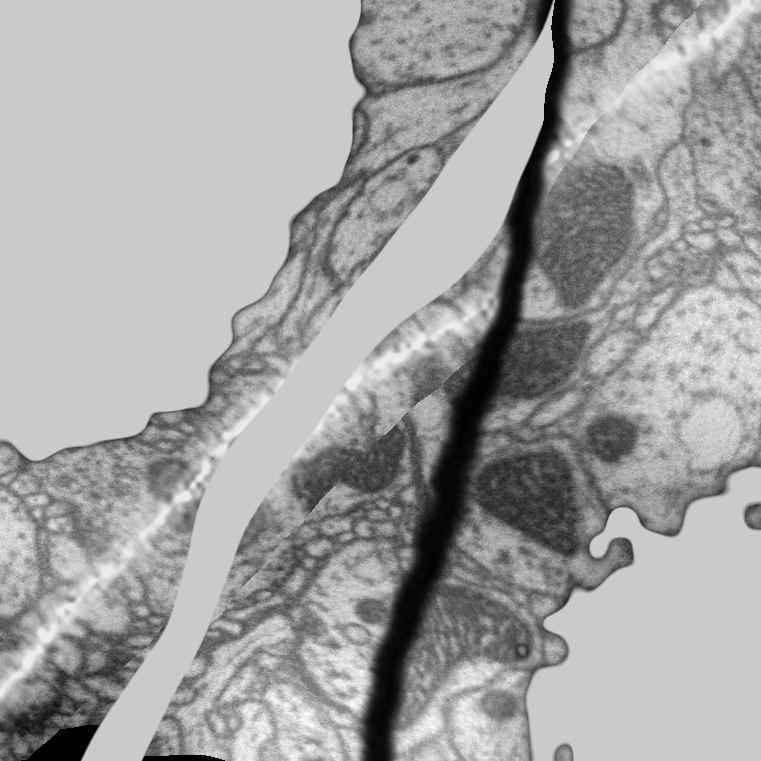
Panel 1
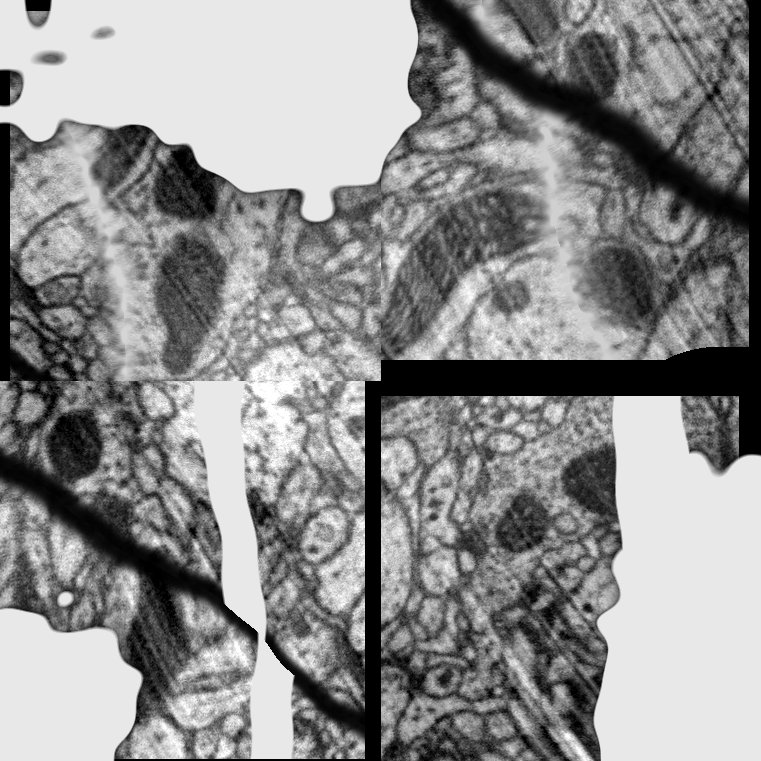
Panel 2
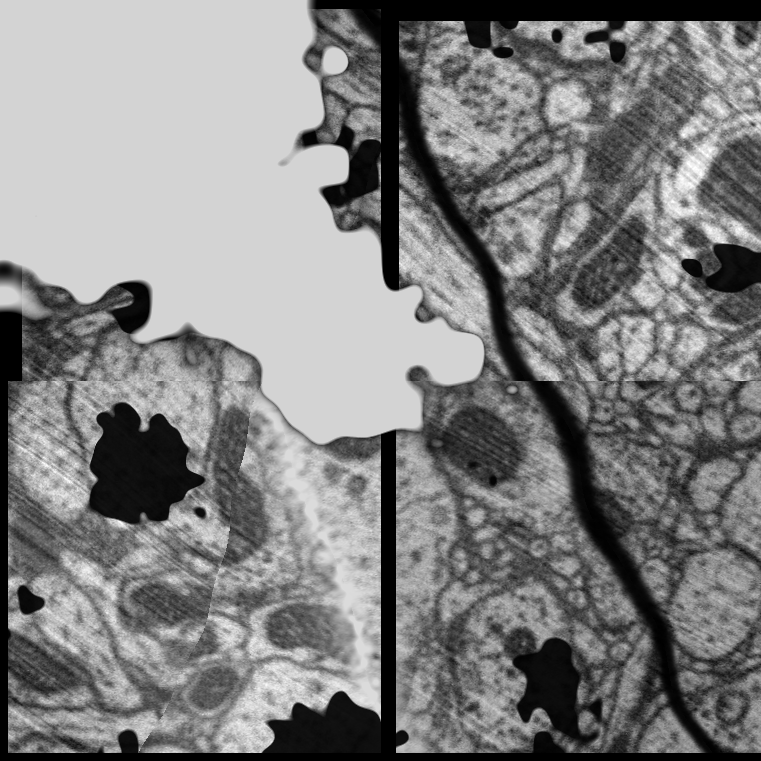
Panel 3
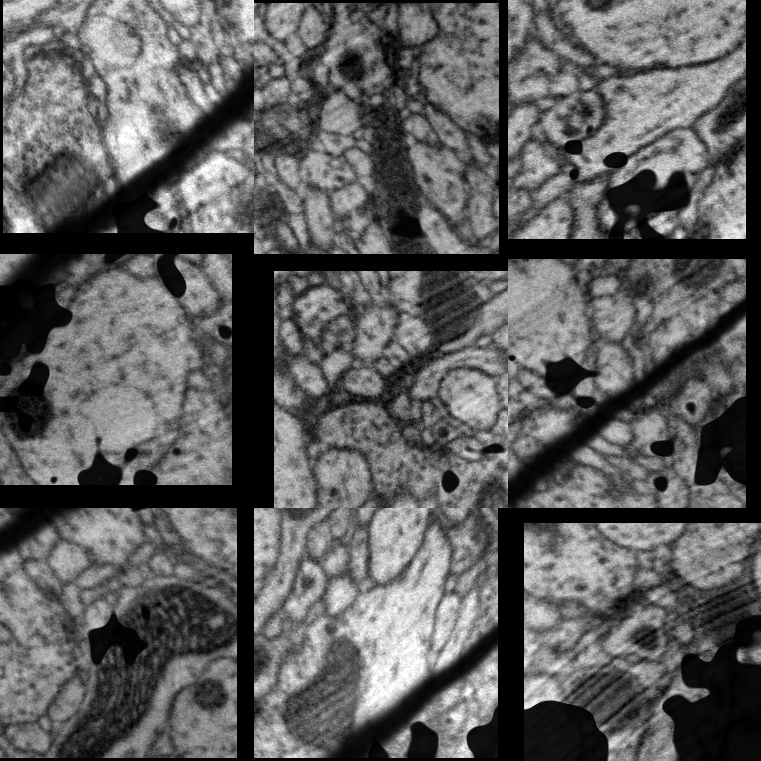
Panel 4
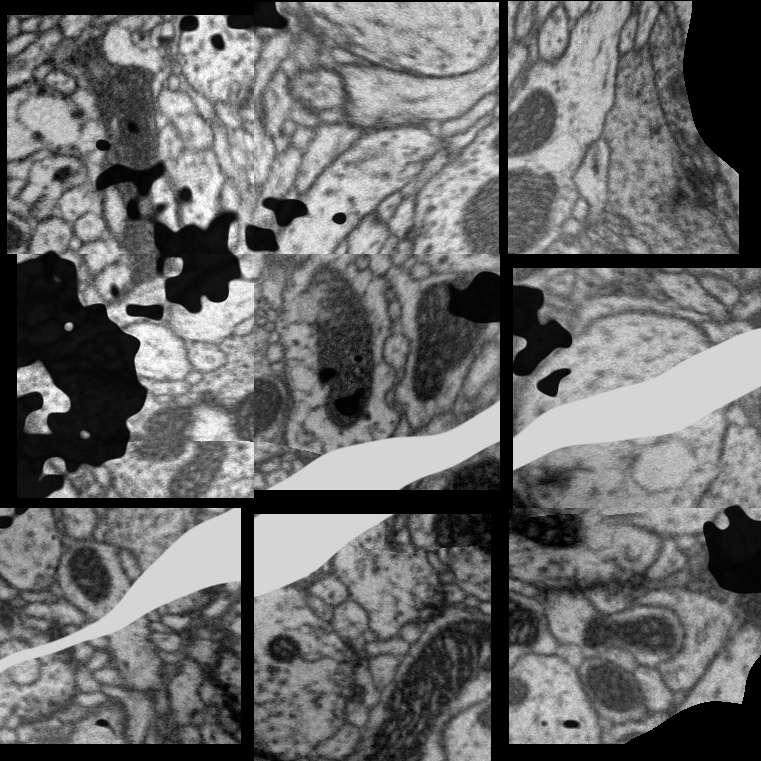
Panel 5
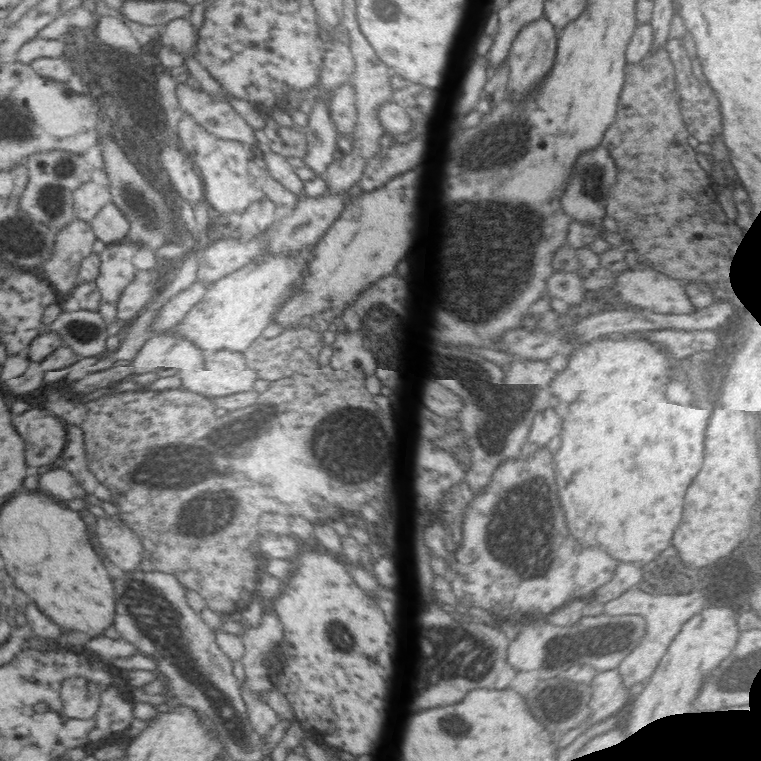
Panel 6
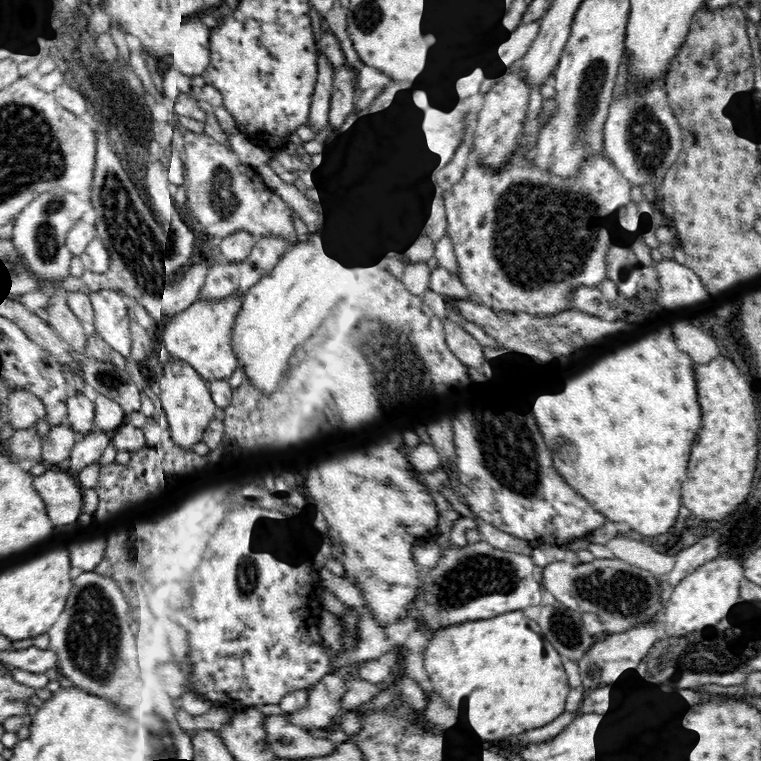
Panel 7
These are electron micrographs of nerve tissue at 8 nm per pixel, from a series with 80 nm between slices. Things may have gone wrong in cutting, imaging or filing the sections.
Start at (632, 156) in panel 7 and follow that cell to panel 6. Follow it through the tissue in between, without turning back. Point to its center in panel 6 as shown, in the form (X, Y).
(594, 174)

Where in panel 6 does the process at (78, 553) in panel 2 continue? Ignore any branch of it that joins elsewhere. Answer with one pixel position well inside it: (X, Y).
(76, 241)

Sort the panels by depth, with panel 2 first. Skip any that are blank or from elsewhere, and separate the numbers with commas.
2, 4, 1, 5, 6, 3, 7

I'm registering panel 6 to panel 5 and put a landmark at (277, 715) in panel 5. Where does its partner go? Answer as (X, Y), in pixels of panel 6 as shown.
(346, 710)

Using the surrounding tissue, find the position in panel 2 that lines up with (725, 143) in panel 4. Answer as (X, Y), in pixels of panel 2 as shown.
(110, 187)

